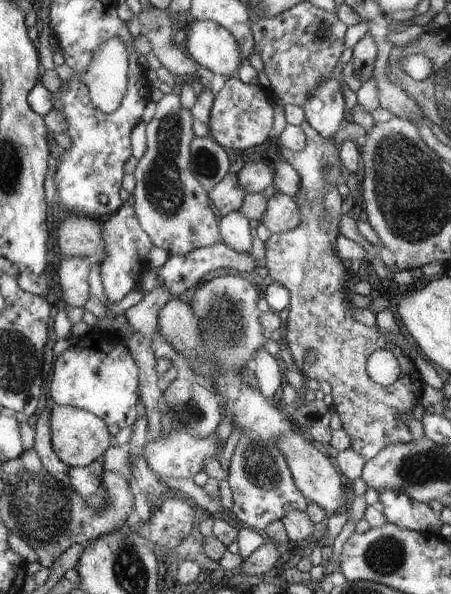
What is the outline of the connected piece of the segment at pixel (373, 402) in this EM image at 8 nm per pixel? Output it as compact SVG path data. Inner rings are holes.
M304 122L300 126L305 133L305 146L302 151L296 152L286 147L277 148L280 159L288 162L298 172L300 183L297 194L293 197L298 206L301 222L289 232L272 234L265 241L266 264L272 282L279 283L290 292L289 306L283 314L284 326L282 339L290 347L290 353L294 360L294 369L305 378L328 381L332 387L329 401L341 419L342 429L350 436L351 448L364 456L364 459L372 459L378 453L384 451L390 444L407 444L412 441L410 429L406 420L413 415L416 403L421 401L423 389L426 383L420 379L414 363L393 344L386 341L376 328L370 329L362 323L358 323L352 317L351 305L348 305L346 287L350 283L348 271L338 257L336 251L336 239L338 239L338 221L342 220L342 195L338 193L336 185L340 181L340 167L338 167L338 153L334 147L334 138L328 140L318 131ZM308 349L316 351L316 361L312 364L304 362L304 352ZM376 350L388 350L397 357L400 366L400 377L392 385L378 385L370 379L366 371L366 362L369 355Z

